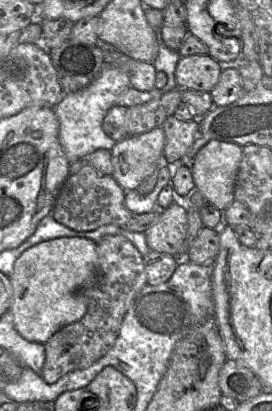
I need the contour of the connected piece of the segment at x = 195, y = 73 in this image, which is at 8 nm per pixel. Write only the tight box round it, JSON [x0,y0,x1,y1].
[175,55,222,92]

